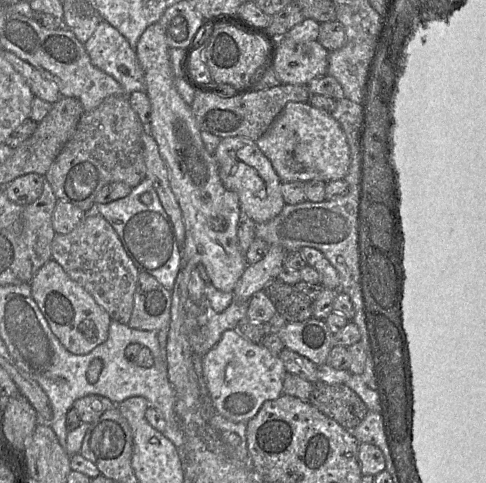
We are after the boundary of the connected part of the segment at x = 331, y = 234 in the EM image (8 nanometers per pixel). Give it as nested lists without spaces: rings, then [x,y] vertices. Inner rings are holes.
[[[342,98],[336,100],[336,107],[331,115],[344,131],[350,149],[350,166],[347,175],[343,178],[347,183],[348,192],[333,200],[322,202],[306,200],[295,205],[285,204],[277,216],[267,222],[255,224],[254,234],[269,246],[280,246],[285,251],[299,251],[303,247],[315,248],[337,270],[339,291],[348,295],[352,303],[354,316],[351,321],[358,327],[360,333],[358,342],[361,343],[365,352],[365,367],[360,376],[367,387],[375,391],[371,352],[362,311],[358,252],[359,128],[362,120],[362,107],[347,98]]]

